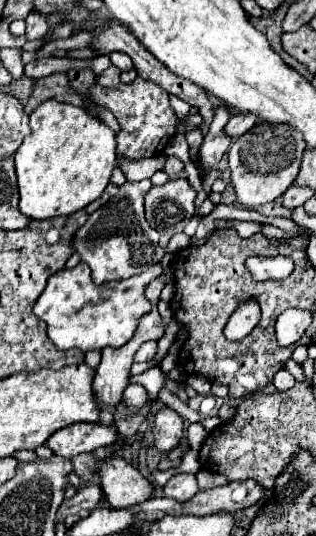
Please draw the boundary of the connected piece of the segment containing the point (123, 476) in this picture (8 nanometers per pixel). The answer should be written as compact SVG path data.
M114 456L98 466L100 486L112 508L126 508L156 496L154 484L130 466L122 456Z

